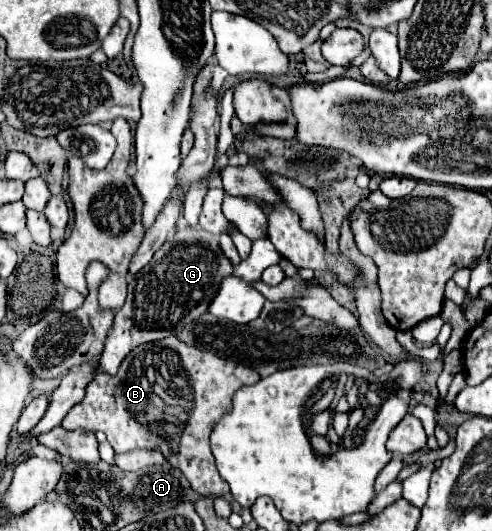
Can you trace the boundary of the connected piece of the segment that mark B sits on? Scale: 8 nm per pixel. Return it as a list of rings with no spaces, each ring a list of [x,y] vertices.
[[[169,336],[137,346],[115,376],[97,374],[85,388],[85,398],[69,410],[61,426],[65,430],[105,432],[115,454],[137,448],[159,450],[185,474],[197,494],[225,496],[229,486],[215,468],[209,436],[213,426],[229,414],[235,390],[259,380],[253,368],[197,350],[177,336]]]

